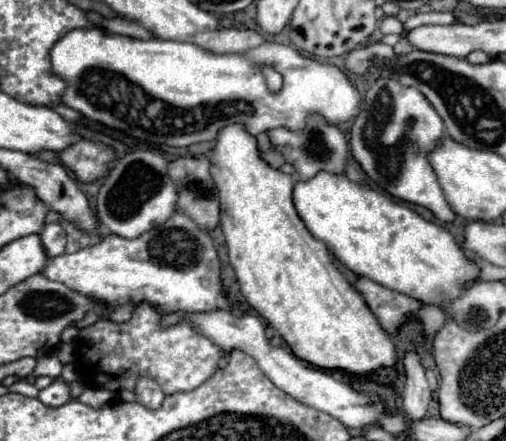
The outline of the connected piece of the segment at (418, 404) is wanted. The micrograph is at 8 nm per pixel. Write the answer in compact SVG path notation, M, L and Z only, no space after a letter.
M407 351L403 355L403 369L405 369L405 389L403 389L403 413L411 417L411 421L419 421L425 417L431 389L425 379L425 369L421 365L421 357L415 351Z

